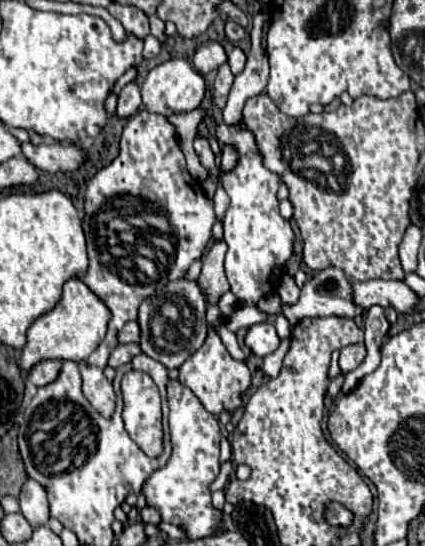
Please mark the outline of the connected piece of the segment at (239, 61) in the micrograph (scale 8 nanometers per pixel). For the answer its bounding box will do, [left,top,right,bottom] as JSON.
[228,45,246,75]

